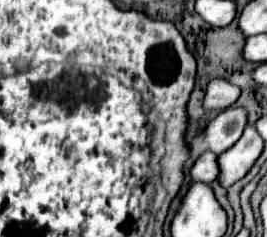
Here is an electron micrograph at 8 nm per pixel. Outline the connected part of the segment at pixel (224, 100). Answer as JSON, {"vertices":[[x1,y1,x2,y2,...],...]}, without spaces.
{"vertices":[[214,79,208,83,204,107,206,109,228,109,230,105,236,103,238,97,240,97,240,91,236,85,232,85,230,81]]}

